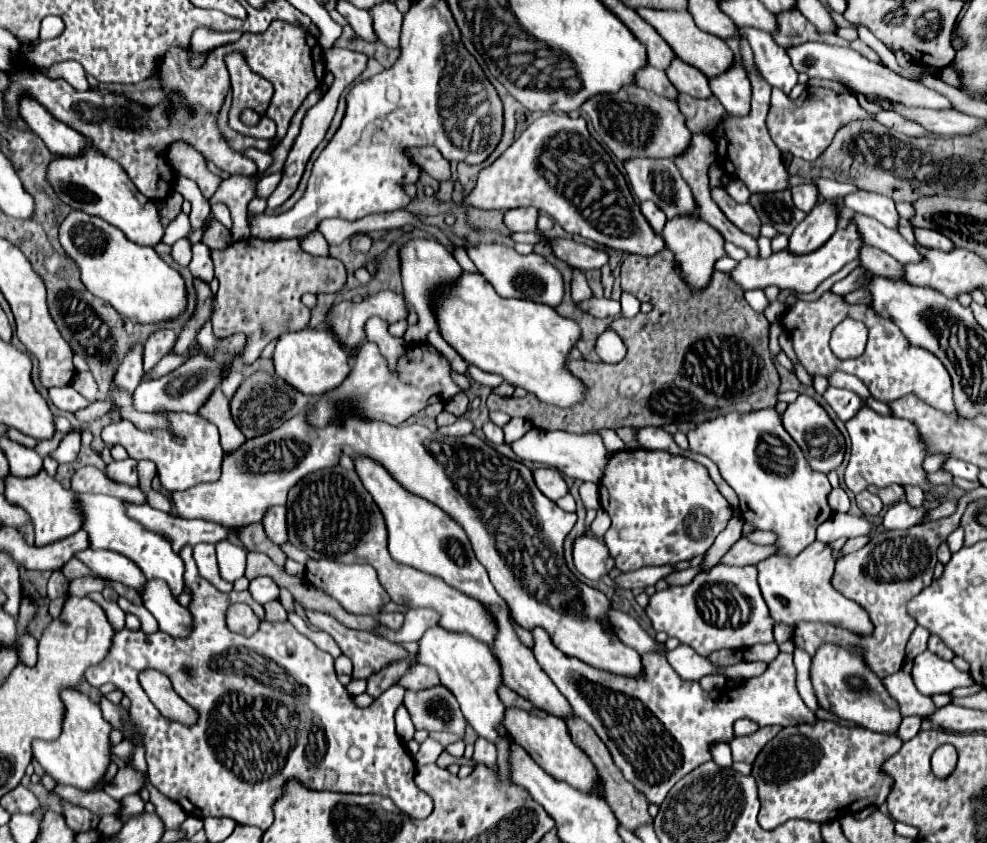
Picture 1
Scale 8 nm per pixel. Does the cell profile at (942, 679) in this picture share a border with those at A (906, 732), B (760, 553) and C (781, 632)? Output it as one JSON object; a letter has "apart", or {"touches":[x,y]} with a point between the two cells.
{"A":"apart","B":"apart","C":"apart"}

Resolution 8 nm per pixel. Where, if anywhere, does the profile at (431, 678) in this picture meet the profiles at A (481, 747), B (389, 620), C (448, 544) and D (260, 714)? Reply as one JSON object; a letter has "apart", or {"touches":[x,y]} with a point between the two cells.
{"A":"apart","B":"apart","C":"apart","D":{"touches":[401,686]}}

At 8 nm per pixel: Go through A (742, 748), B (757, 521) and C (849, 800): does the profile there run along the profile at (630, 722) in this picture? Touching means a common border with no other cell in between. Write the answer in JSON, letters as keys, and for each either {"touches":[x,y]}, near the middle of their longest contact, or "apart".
{"A":{"touches":[771,724]},"B":"apart","C":{"touches":[801,723]}}

